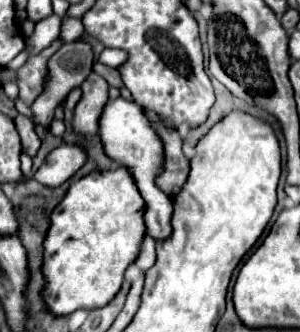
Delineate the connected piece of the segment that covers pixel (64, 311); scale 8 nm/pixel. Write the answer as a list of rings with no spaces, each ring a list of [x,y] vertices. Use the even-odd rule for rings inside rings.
[[[119,166],[115,170],[103,170],[103,172],[95,170],[69,186],[69,192],[63,198],[63,204],[55,208],[55,214],[51,214],[51,228],[43,244],[45,246],[43,298],[55,316],[67,316],[77,308],[91,310],[91,308],[101,308],[103,304],[109,304],[109,300],[119,292],[123,284],[127,266],[135,262],[135,258],[139,256],[141,242],[147,232],[143,214],[145,214],[145,200],[139,194],[139,188],[129,168],[125,166]]]

